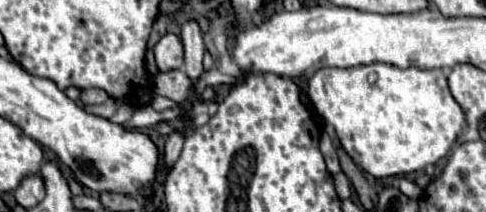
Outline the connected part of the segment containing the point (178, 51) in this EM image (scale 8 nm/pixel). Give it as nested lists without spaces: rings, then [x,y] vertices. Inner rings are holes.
[[[165,34],[157,44],[155,44],[155,58],[157,66],[161,72],[177,70],[181,68],[181,62],[185,58],[181,38],[177,34]]]

